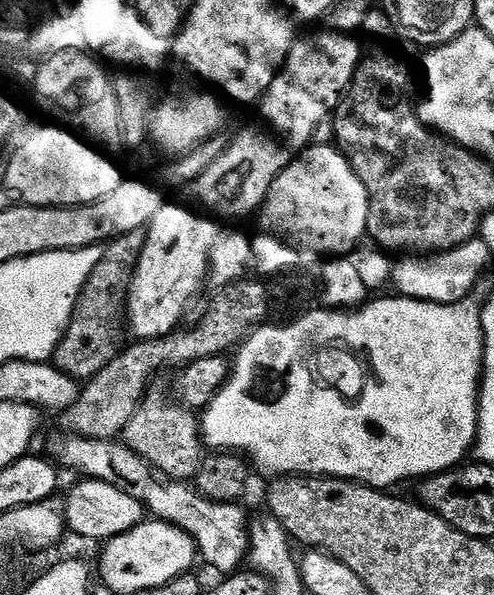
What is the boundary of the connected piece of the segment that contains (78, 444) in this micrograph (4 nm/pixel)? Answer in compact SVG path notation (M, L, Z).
M59 435L52 438L46 449L49 458L61 468L72 469L88 479L108 482L134 497L157 520L175 525L196 541L202 561L206 561L220 575L237 572L247 560L251 549L250 519L241 504L216 502L198 494L189 484L157 477L145 459L137 456L123 442L88 440L85 437Z

